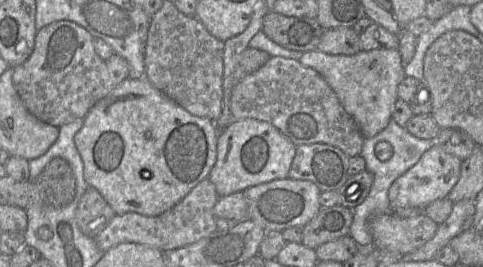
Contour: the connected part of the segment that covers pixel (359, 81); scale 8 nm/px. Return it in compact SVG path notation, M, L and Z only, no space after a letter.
M398 49L361 50L354 55L331 55L312 50L304 52L299 61L325 79L365 139L377 135L389 124L398 99L397 87L405 78Z

